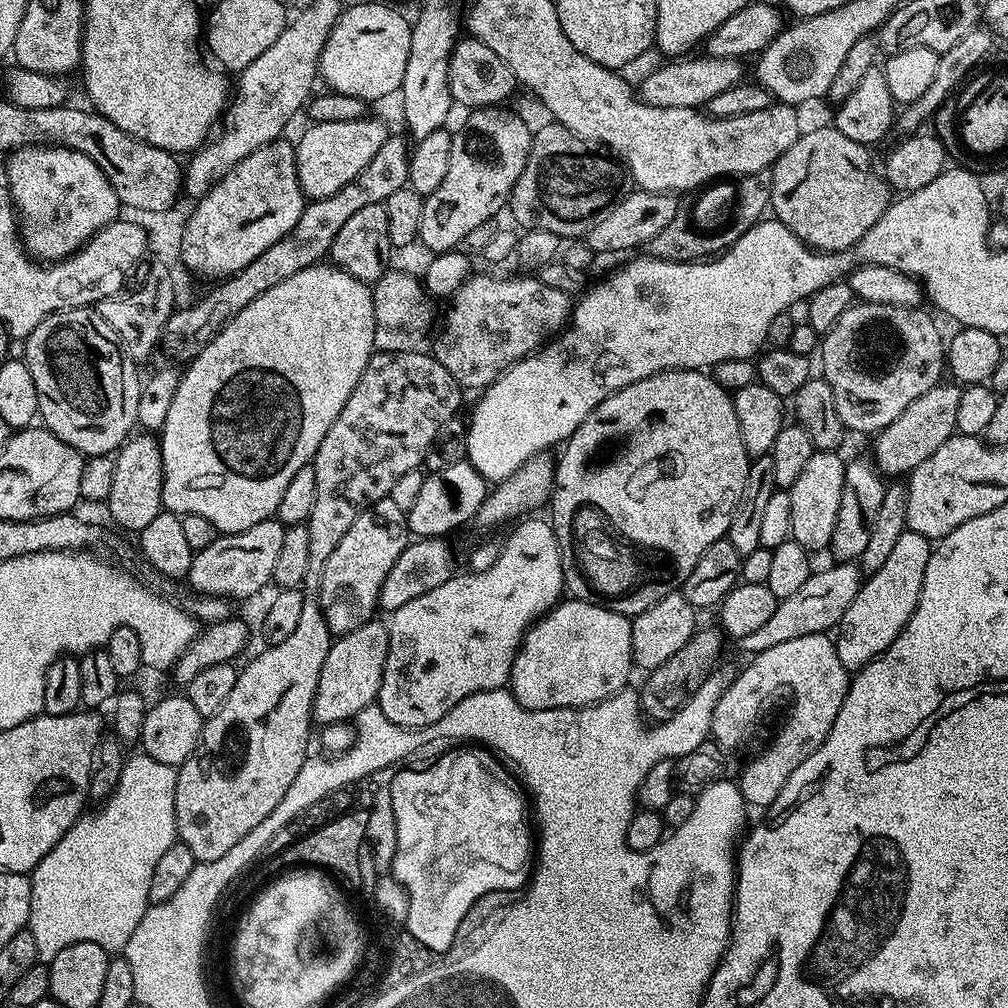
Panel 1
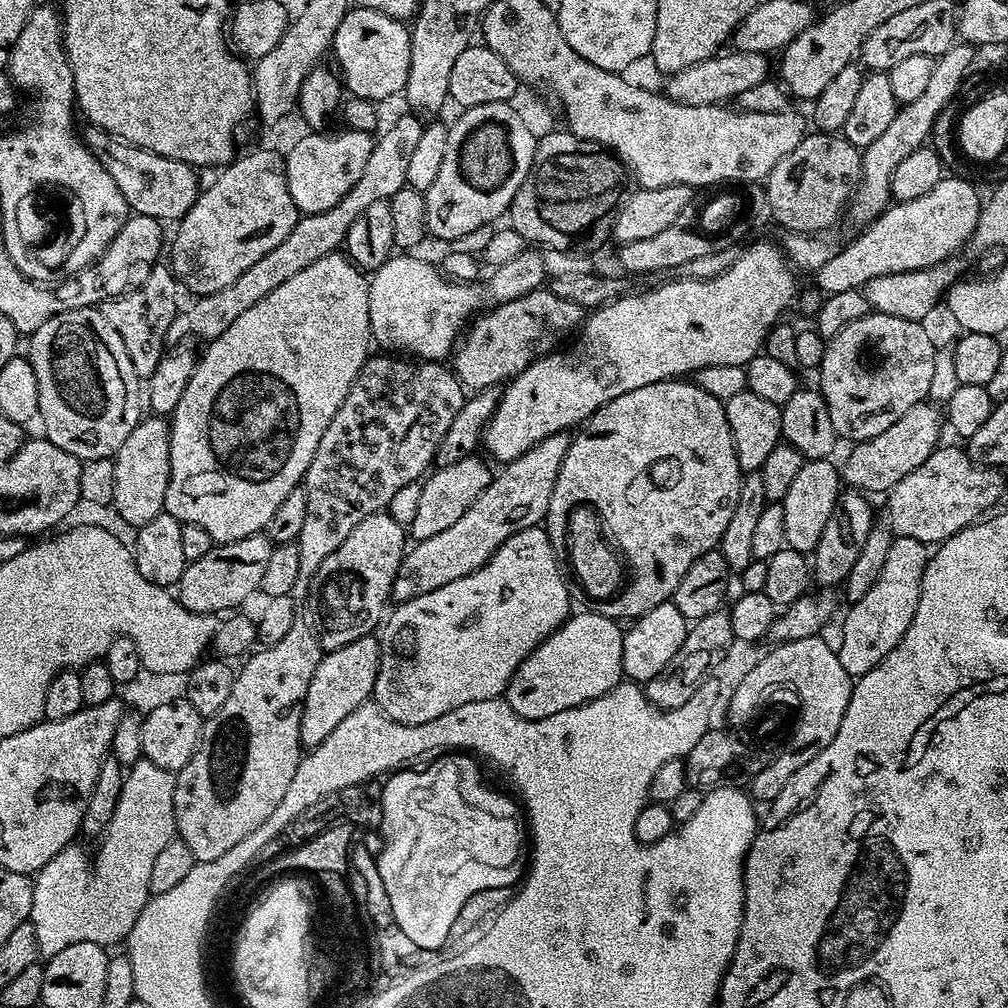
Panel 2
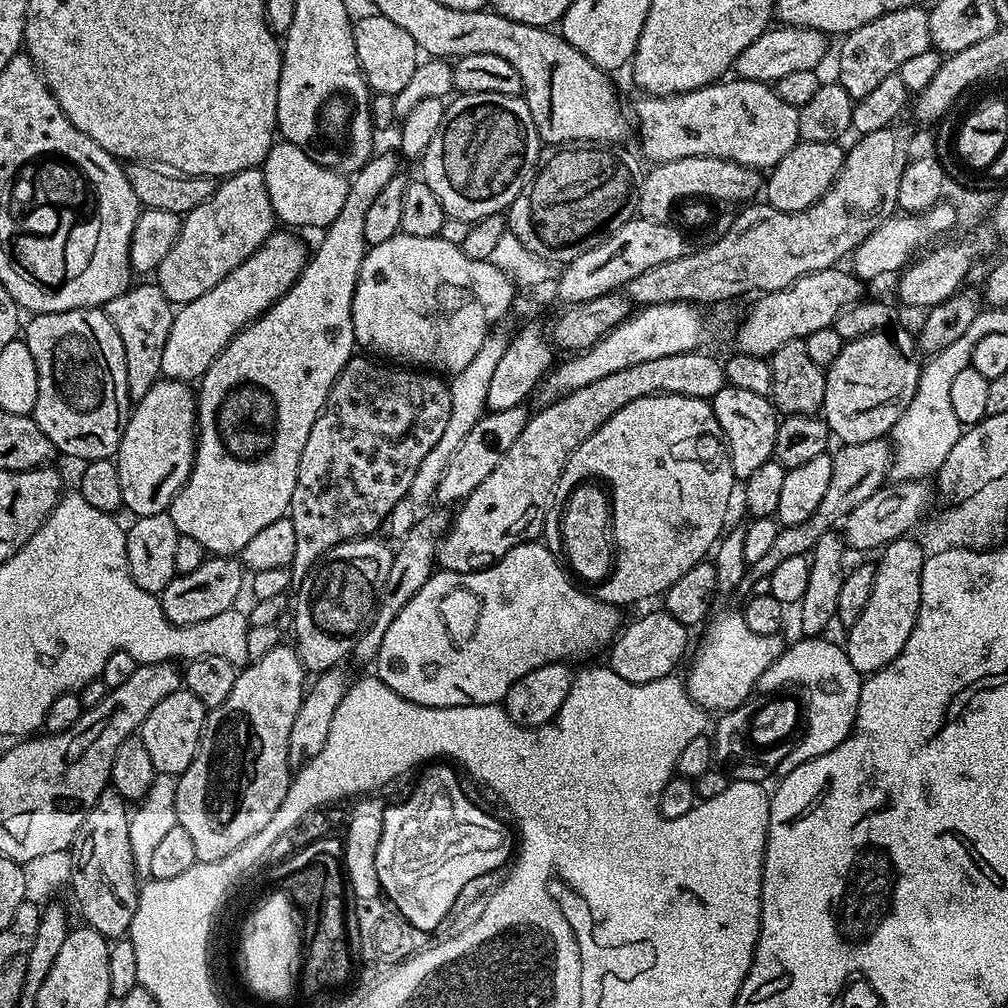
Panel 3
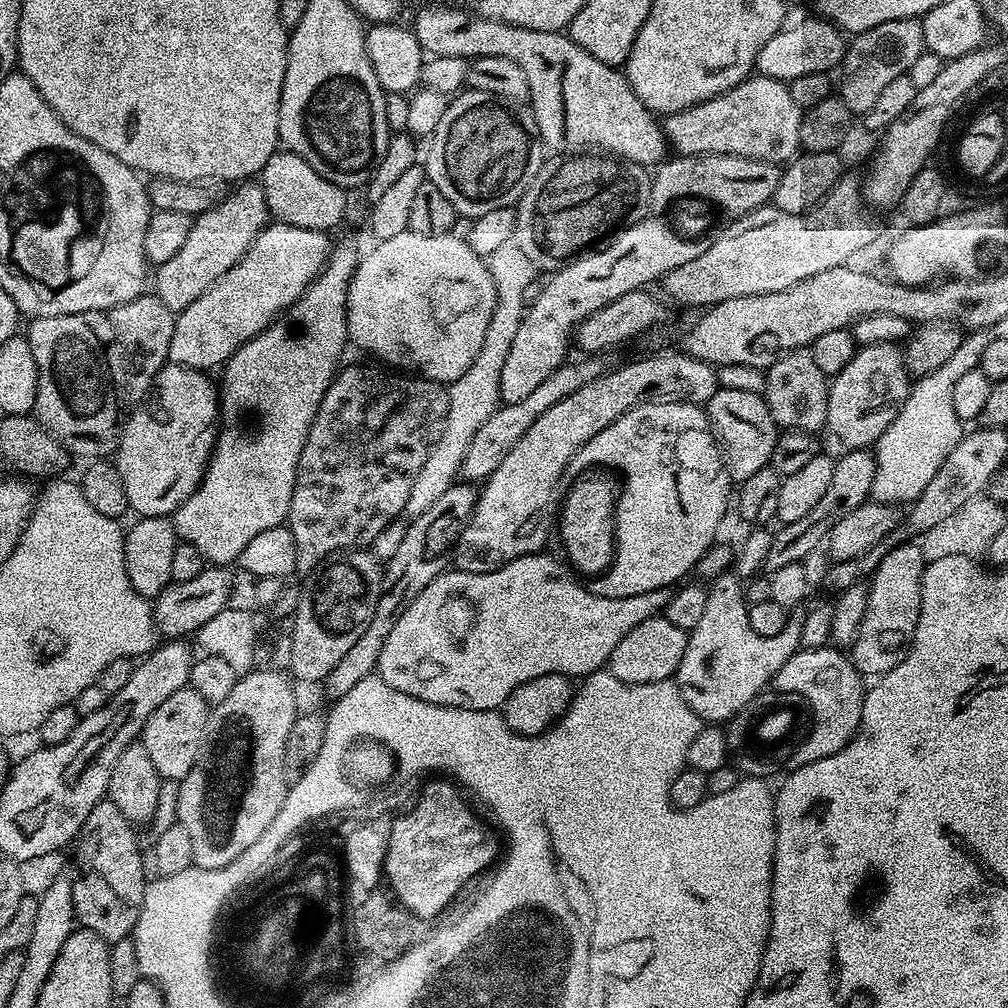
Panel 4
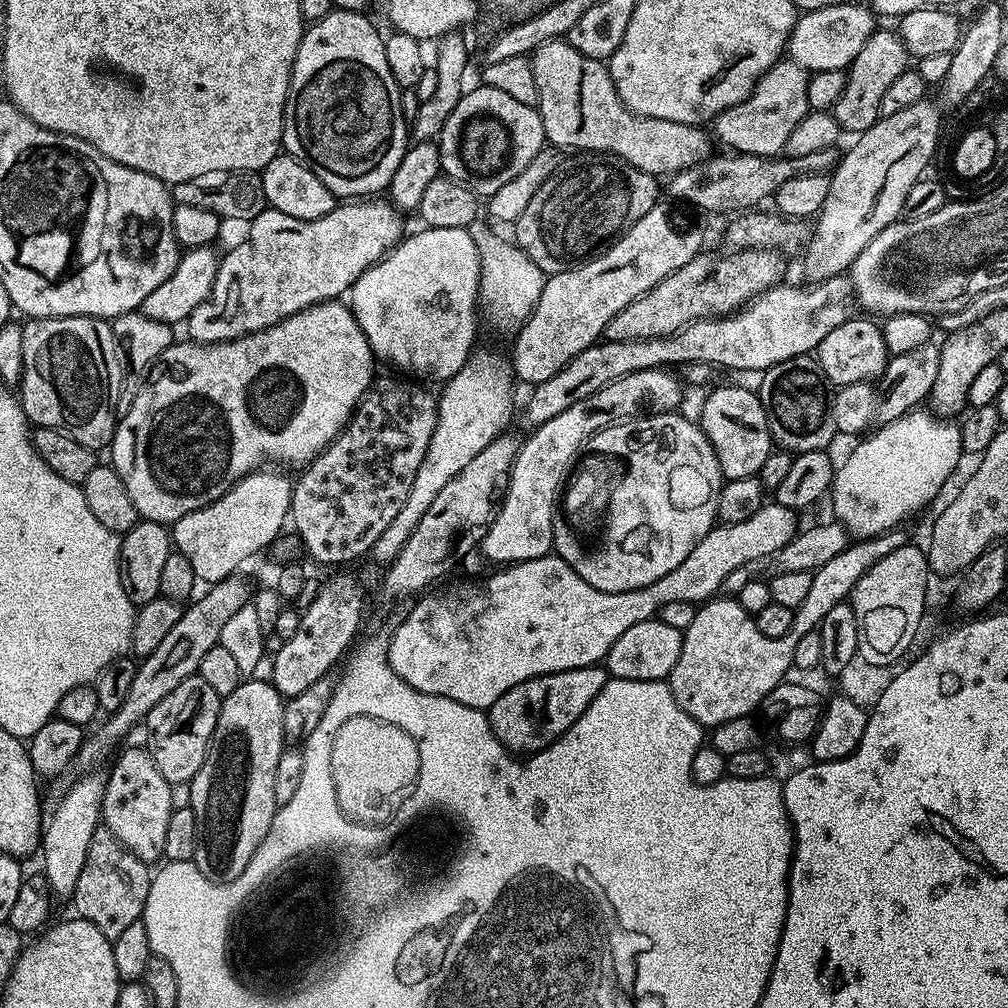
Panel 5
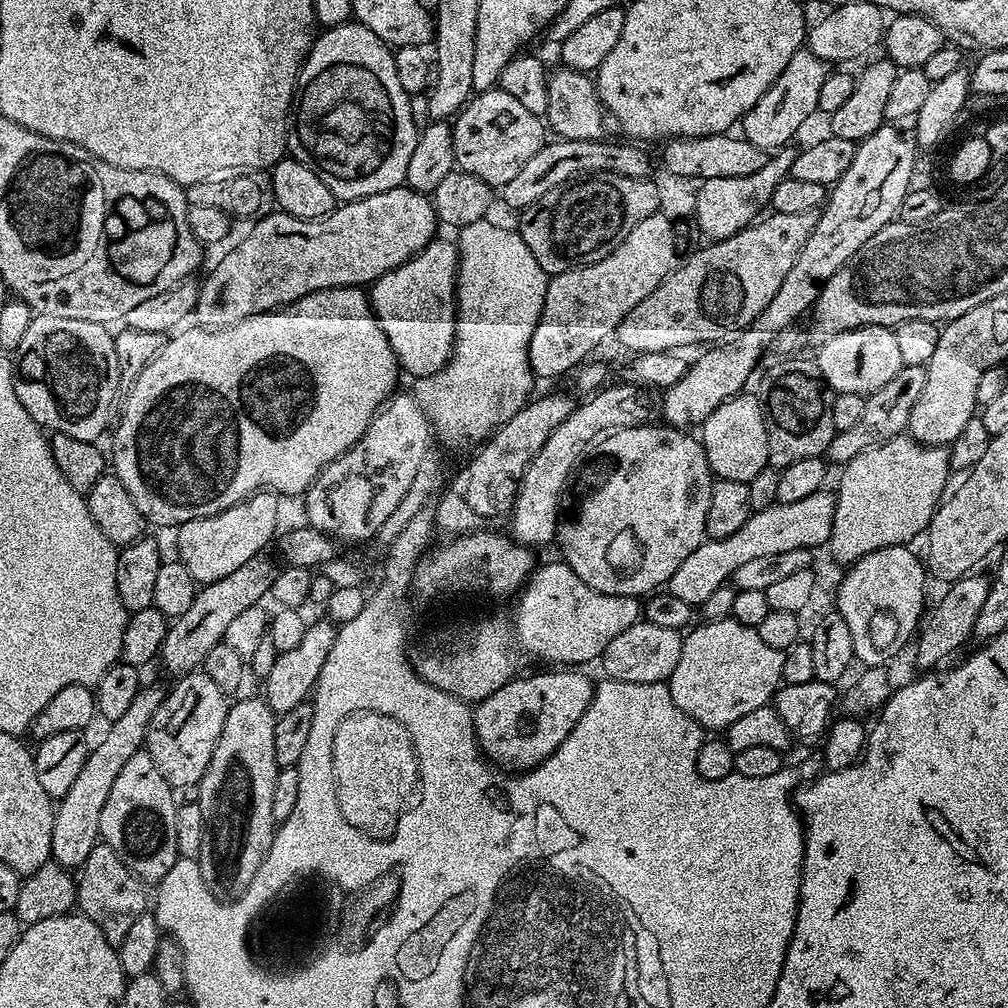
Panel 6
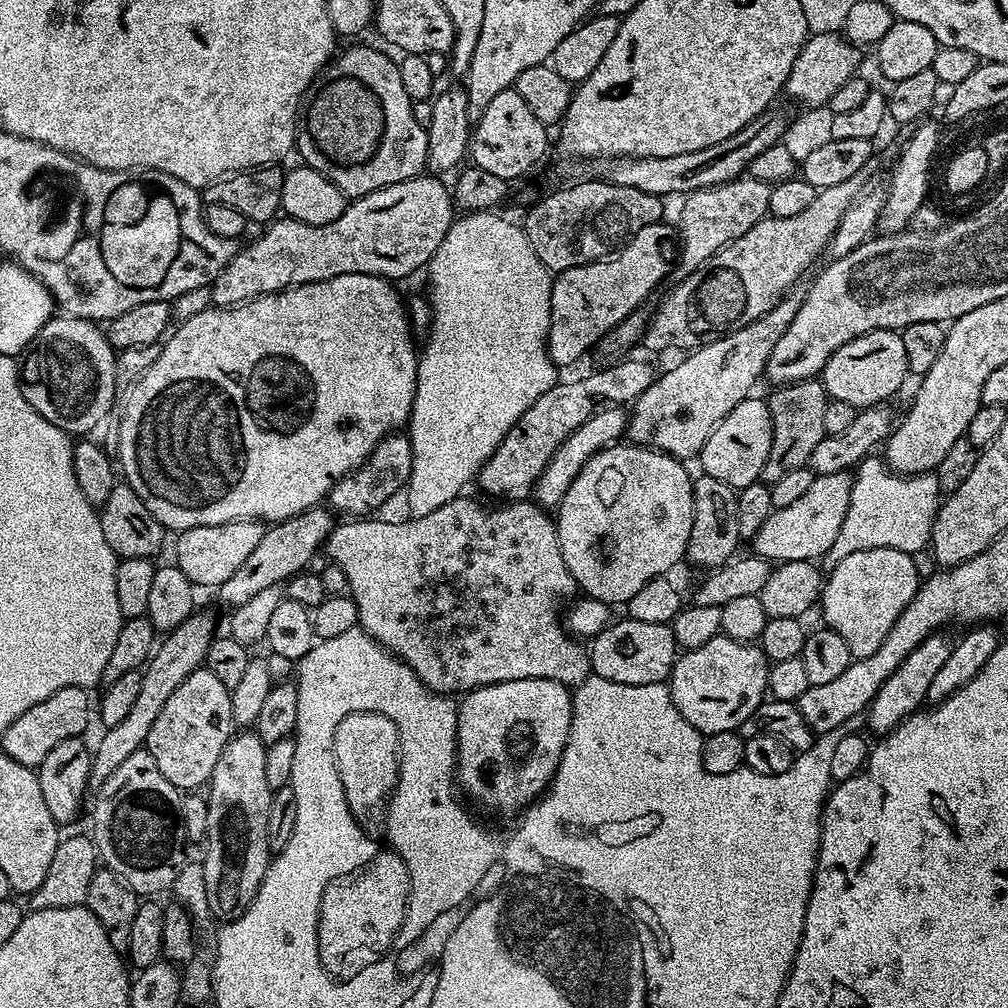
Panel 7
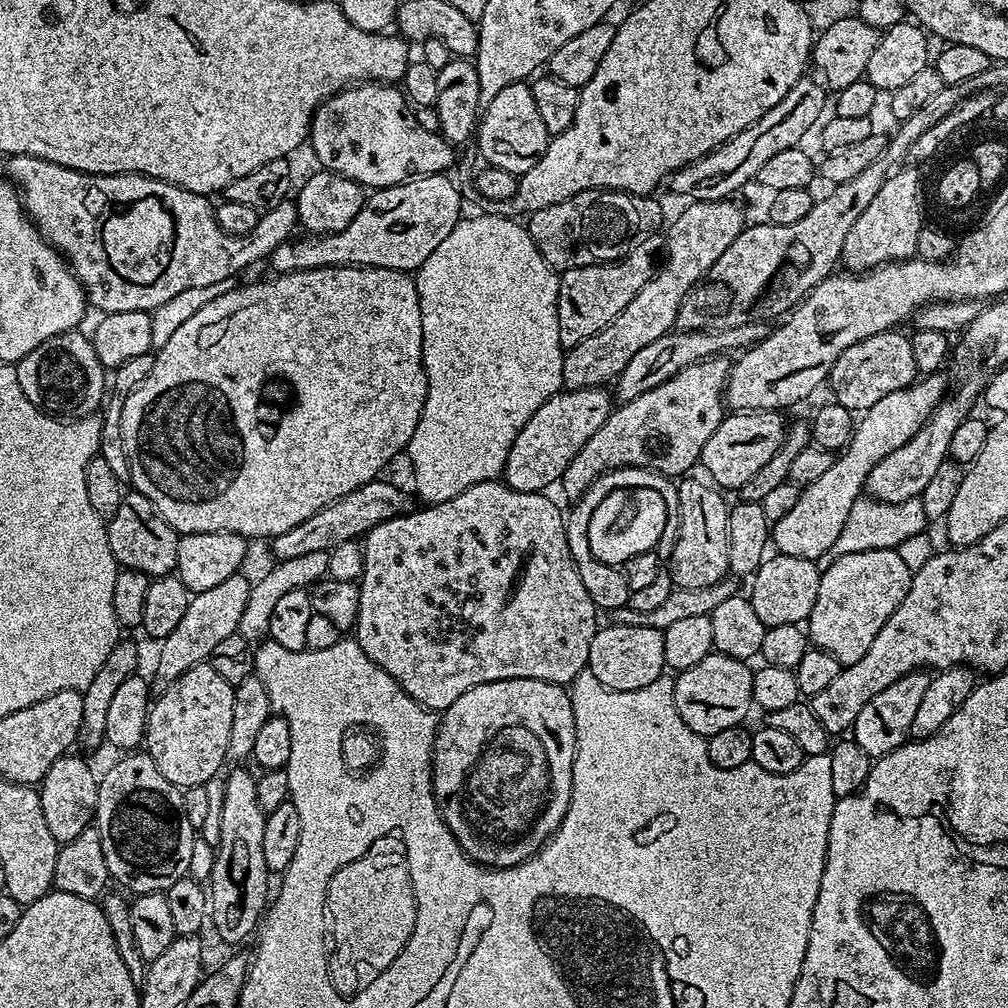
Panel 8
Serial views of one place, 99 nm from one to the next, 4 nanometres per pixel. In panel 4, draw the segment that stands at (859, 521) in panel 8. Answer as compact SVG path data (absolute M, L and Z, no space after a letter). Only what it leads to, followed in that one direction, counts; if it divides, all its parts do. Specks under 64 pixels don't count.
M984 332L967 333L948 361L942 362L938 370L917 379L911 385L896 417L874 445L875 472L870 496L875 503L887 506L911 505L922 494L922 490L926 490L930 478L938 474L938 466L950 458L950 450L958 446L962 435L962 422L958 414L954 414L954 382L979 365L980 351L985 343Z

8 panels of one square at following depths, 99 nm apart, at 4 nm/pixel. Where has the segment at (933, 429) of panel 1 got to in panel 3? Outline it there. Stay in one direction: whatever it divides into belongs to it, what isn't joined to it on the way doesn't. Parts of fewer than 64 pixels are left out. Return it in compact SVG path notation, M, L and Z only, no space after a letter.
M881 438L837 447L837 452L831 453L832 469L830 470L830 486L826 486L826 498L818 506L812 520L800 523L796 527L781 527L769 552L765 553L765 557L758 558L757 562L747 567L742 581L736 584L734 594L742 598L741 600L747 599L752 593L754 582L758 582L759 578L768 577L784 558L809 553L817 539L835 525L834 522L843 521L848 513L854 511L862 502L866 502L870 494L879 492L885 487L887 480L884 479L887 478L888 472L890 476L894 468L894 448L891 443L888 445L888 442L887 439Z

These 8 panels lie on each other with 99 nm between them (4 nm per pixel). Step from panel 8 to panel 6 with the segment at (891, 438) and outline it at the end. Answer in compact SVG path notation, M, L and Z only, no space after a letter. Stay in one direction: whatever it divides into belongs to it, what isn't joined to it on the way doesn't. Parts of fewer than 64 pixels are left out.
M821 490L810 494L810 498L801 498L799 502L774 503L766 510L758 510L748 517L734 534L726 538L705 539L704 543L674 570L669 578L666 591L674 594L674 598L682 598L682 602L698 606L714 594L724 584L729 583L732 575L745 562L753 558L770 558L774 554L786 554L786 550L816 547L827 545L831 538L831 528L834 526L836 497L831 491Z

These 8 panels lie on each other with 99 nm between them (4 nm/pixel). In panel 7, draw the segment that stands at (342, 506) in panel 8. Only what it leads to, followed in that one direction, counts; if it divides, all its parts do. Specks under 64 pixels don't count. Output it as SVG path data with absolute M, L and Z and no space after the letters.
M319 504L288 520L273 523L264 531L262 542L254 546L252 553L246 557L246 562L242 562L242 566L238 566L238 570L234 570L234 574L220 584L218 595L221 602L237 608L242 606L242 602L250 602L250 598L254 598L254 594L259 594L261 590L283 585L290 577L305 571L311 565L308 563L315 558L316 552L318 556L328 541L334 527L331 515L333 516L333 513L327 507Z

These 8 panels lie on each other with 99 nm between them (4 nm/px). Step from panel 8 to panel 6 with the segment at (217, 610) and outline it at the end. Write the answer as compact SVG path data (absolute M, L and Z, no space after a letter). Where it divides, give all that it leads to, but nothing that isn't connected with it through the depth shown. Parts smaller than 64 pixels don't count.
M141 687L126 714L111 721L107 725L108 733L97 744L95 741L86 766L82 766L78 778L74 778L74 786L70 786L68 793L59 797L55 805L56 817L52 831L52 860L55 863L69 870L79 869L80 864L86 862L86 854L94 850L100 840L102 806L106 806L106 798L110 798L110 786L114 786L114 778L118 778L122 766L126 766L126 762L130 762L130 758L134 758L134 754L145 747L150 718L154 718L158 706L162 706L165 695L165 689Z

